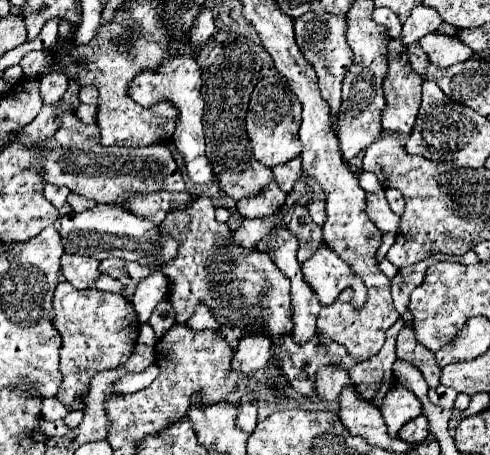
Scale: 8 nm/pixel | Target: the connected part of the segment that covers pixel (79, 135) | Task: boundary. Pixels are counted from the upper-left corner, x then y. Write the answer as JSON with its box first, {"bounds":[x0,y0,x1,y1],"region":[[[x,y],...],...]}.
{"bounds":[37,112,185,204],"region":[[[61,112],[61,126],[45,146],[37,148],[41,152],[45,182],[67,186],[71,192],[79,196],[93,198],[99,204],[127,204],[129,196],[145,194],[145,192],[181,192],[185,190],[181,172],[171,156],[167,144],[151,144],[141,148],[125,148],[125,146],[107,146],[103,148],[99,142],[97,124],[83,124],[73,112]]]}

